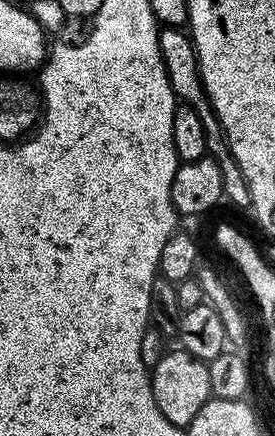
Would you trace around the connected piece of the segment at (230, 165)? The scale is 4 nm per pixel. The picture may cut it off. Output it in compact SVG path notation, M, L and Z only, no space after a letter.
M178 25L163 26L158 33L158 48L160 49L160 57L164 61L164 69L168 73L168 81L174 90L175 100L181 101L187 107L196 109L196 117L200 117L200 122L204 125L206 150L209 158L215 159L220 165L223 196L227 200L231 199L238 207L249 208L250 190L244 181L244 173L240 173L240 165L236 165L236 157L232 157L226 134L222 131L222 126L212 109L210 99L202 89L202 78L198 75L198 58L189 34Z

